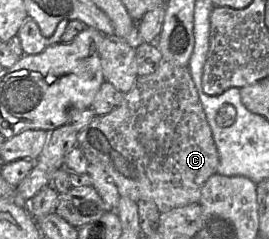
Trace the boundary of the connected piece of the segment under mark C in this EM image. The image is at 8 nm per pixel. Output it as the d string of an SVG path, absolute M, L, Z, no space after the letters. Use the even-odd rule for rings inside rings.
M162 62L150 75L138 76L119 106L108 114L96 115L78 132L77 147L84 153L89 164L99 165L113 178L120 196L134 202L152 201L160 213L198 203L203 185L210 176L217 173L219 164L218 150L189 68L170 62ZM145 134L155 137L157 146L154 150L140 141Z

